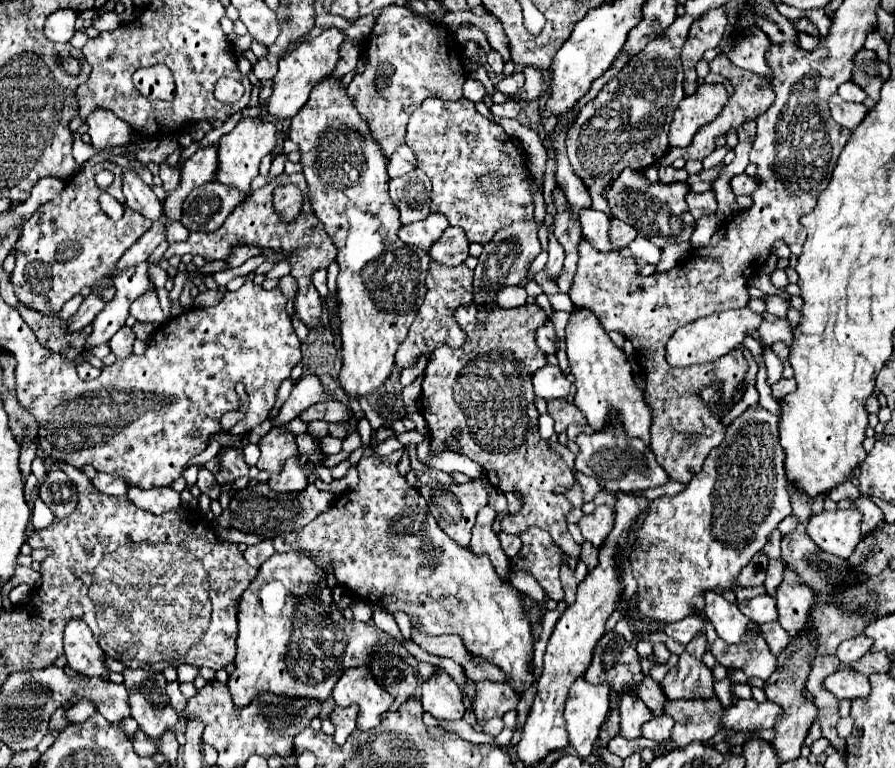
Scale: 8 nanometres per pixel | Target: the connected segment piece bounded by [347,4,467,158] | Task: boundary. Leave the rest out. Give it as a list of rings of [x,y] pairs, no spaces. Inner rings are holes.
[[[397,4],[381,8],[367,46],[363,50],[365,70],[355,74],[347,88],[347,96],[367,122],[371,136],[381,146],[385,158],[405,144],[405,126],[409,116],[425,98],[437,96],[445,100],[459,100],[461,86],[467,80],[463,70],[463,56],[457,42],[443,24],[429,22],[409,8]]]

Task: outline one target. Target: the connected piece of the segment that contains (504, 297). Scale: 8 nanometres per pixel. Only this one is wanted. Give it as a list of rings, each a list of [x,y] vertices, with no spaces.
[[[511,286],[511,288],[503,288],[499,292],[499,306],[503,308],[515,308],[527,302],[527,292],[521,286]]]

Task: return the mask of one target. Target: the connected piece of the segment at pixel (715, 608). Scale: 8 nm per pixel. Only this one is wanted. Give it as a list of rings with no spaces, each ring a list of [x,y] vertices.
[[[707,592],[703,614],[711,620],[711,624],[715,626],[715,632],[727,644],[739,644],[745,638],[749,618],[745,618],[745,614],[741,614],[737,604],[727,602],[723,596],[719,596],[715,592]]]

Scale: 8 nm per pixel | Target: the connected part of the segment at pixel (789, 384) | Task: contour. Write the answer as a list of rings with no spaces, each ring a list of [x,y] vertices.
[[[781,378],[777,384],[773,384],[771,386],[773,388],[773,398],[777,398],[777,400],[781,400],[783,396],[787,396],[787,394],[791,394],[791,392],[795,392],[797,390],[797,382],[795,382],[795,378]]]

